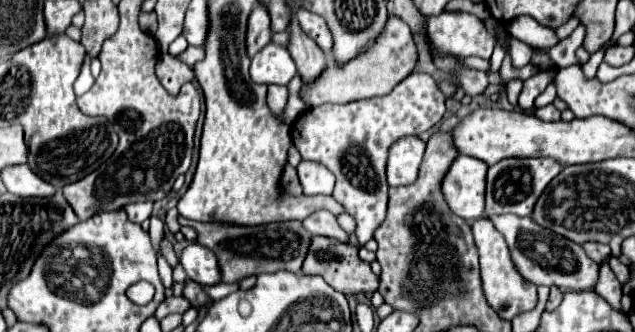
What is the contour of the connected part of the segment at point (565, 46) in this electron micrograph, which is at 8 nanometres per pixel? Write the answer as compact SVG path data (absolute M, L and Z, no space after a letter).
M578 24L578 28L566 40L560 40L556 46L552 46L552 48L546 50L558 68L580 64L574 52L576 52L578 46L582 46L582 40L586 36L584 32L586 32L586 28L582 28L582 24Z

